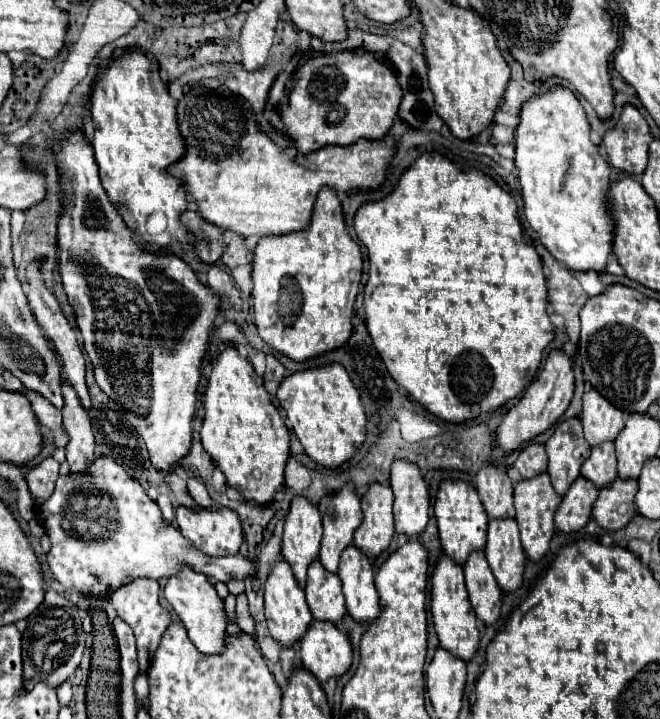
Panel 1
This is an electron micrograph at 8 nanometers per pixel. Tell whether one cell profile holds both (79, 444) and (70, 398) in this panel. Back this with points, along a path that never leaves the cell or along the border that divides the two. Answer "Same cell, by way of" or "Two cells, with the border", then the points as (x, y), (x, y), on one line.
Same cell, by way of (70, 421)

